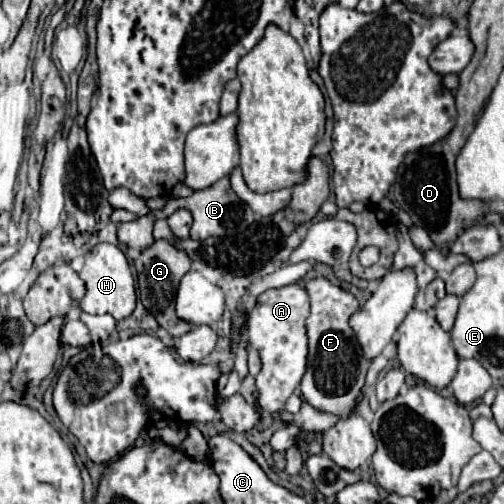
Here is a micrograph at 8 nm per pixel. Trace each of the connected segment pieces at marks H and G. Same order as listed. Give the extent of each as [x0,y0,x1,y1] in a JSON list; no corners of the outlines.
[[78,243,136,321],[134,239,192,337]]

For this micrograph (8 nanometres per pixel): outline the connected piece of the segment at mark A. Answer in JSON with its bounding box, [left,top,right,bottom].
[248,283,310,413]

